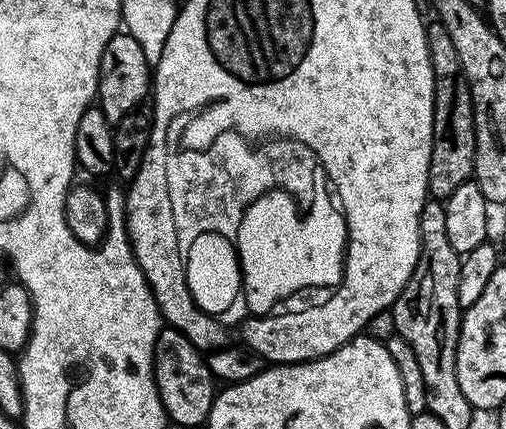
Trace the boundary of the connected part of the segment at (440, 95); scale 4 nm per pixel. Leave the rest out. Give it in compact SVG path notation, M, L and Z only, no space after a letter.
M434 21L427 26L426 40L430 50L430 64L434 70L434 140L428 169L429 198L444 201L460 189L460 185L471 182L476 157L476 129L474 128L474 106L470 86L462 72L460 57L456 57L456 45L448 37L448 29Z

